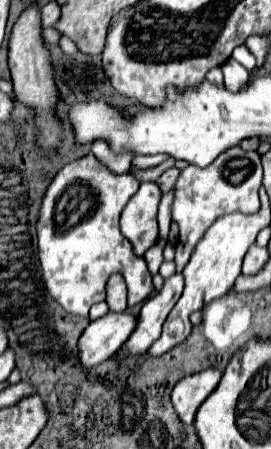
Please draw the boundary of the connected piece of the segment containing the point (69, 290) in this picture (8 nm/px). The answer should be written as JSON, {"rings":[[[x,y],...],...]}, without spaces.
{"rings":[[[88,154],[86,158],[64,166],[46,188],[36,222],[38,256],[48,292],[66,312],[88,316],[92,304],[106,300],[106,282],[114,272],[122,272],[126,278],[128,308],[148,300],[154,292],[152,274],[159,272],[164,260],[163,248],[156,243],[147,250],[146,266],[144,258],[134,256],[132,244],[120,232],[120,212],[139,186],[140,182],[134,176],[114,176]]]}

